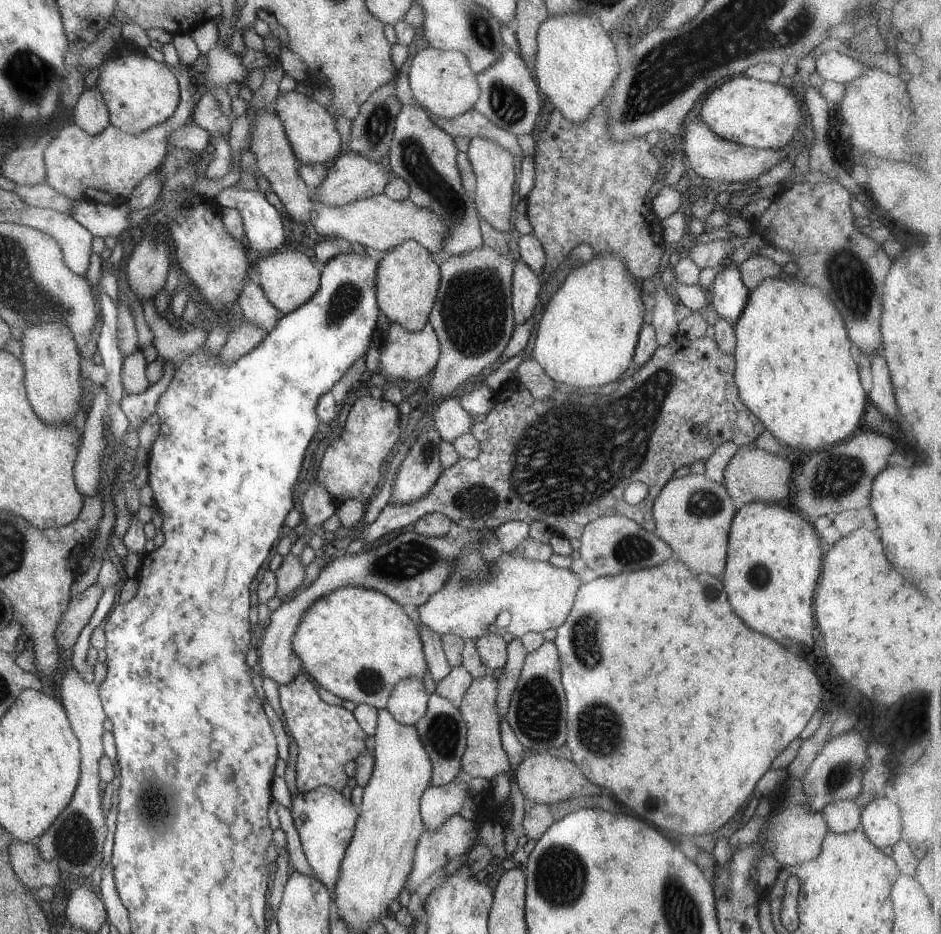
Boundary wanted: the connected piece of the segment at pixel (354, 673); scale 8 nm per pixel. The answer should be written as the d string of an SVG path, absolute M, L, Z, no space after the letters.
M343 586L317 598L303 612L291 636L291 650L301 660L302 672L307 672L327 692L356 705L373 706L375 710L385 709L390 692L399 680L409 676L421 680L427 669L418 625L403 613L401 605L381 592L356 586Z

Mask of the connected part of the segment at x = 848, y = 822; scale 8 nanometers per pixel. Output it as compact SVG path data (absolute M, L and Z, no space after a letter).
M851 799L825 804L821 814L828 830L835 834L851 832L860 824L860 810Z

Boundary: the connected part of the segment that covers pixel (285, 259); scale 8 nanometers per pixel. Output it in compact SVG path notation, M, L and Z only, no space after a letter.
M281 249L269 256L260 257L254 271L259 279L258 285L265 298L278 310L280 315L293 312L301 304L305 304L319 288L320 270L302 252Z

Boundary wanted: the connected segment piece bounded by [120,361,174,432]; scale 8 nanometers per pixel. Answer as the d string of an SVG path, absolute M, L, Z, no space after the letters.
M165 361L163 375L157 382L151 383L143 392L129 396L125 394L120 398L120 409L125 414L129 428L135 432L139 431L141 424L155 412L157 398L167 390L171 378L173 378L174 368L171 362Z

